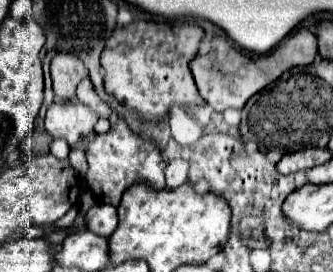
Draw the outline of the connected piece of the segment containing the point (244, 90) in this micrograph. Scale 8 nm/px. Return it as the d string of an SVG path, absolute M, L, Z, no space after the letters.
M305 28L289 34L269 54L251 56L241 48L237 50L233 44L229 44L229 40L223 40L223 38L213 38L211 44L213 44L213 54L207 54L207 58L195 58L189 68L195 78L199 94L217 112L223 112L227 108L243 108L253 94L263 90L267 84L275 82L285 70L291 70L295 66L309 66L315 62L315 56L317 56L317 38Z

